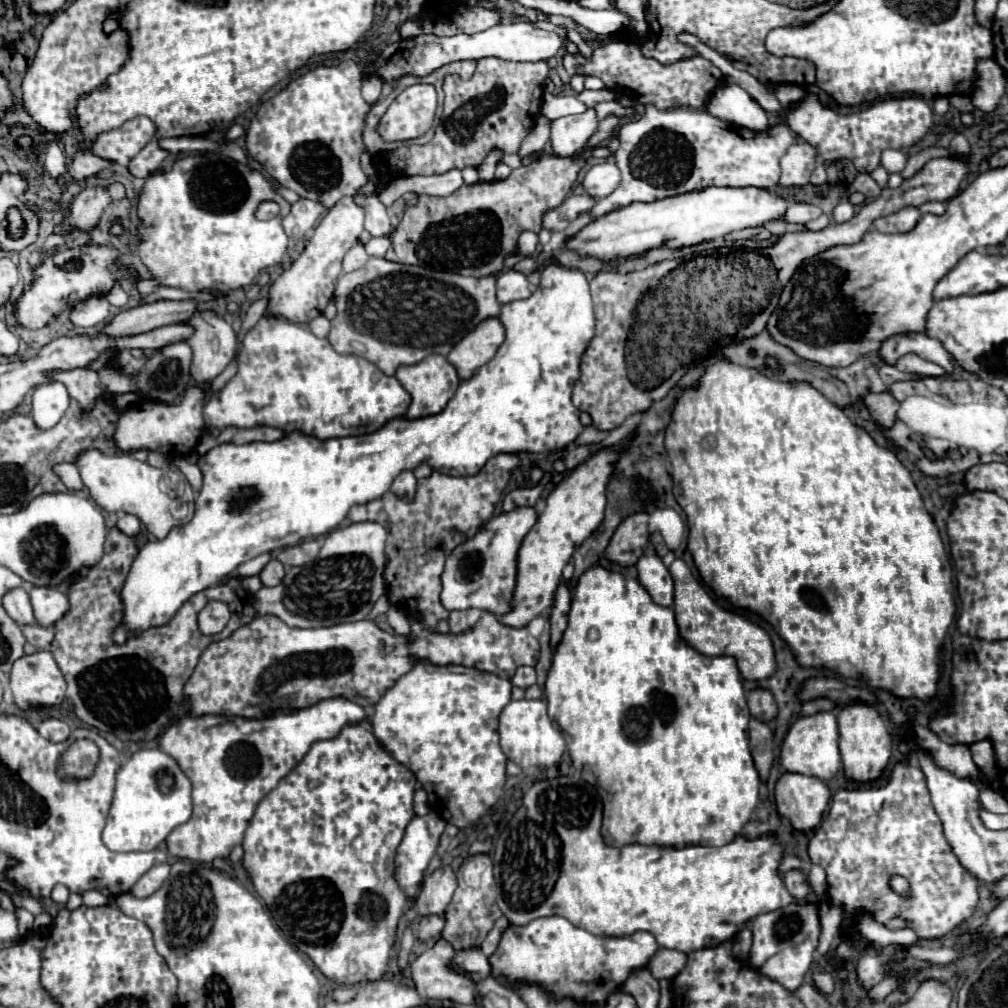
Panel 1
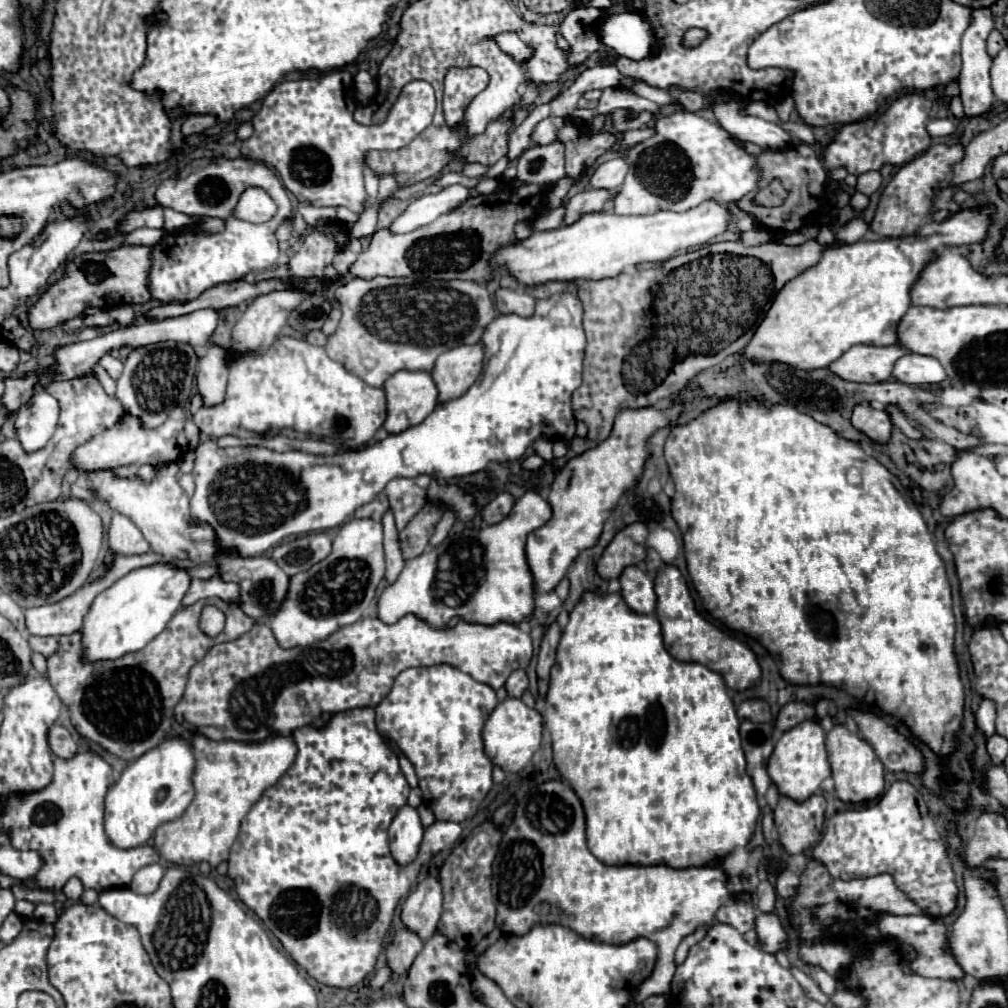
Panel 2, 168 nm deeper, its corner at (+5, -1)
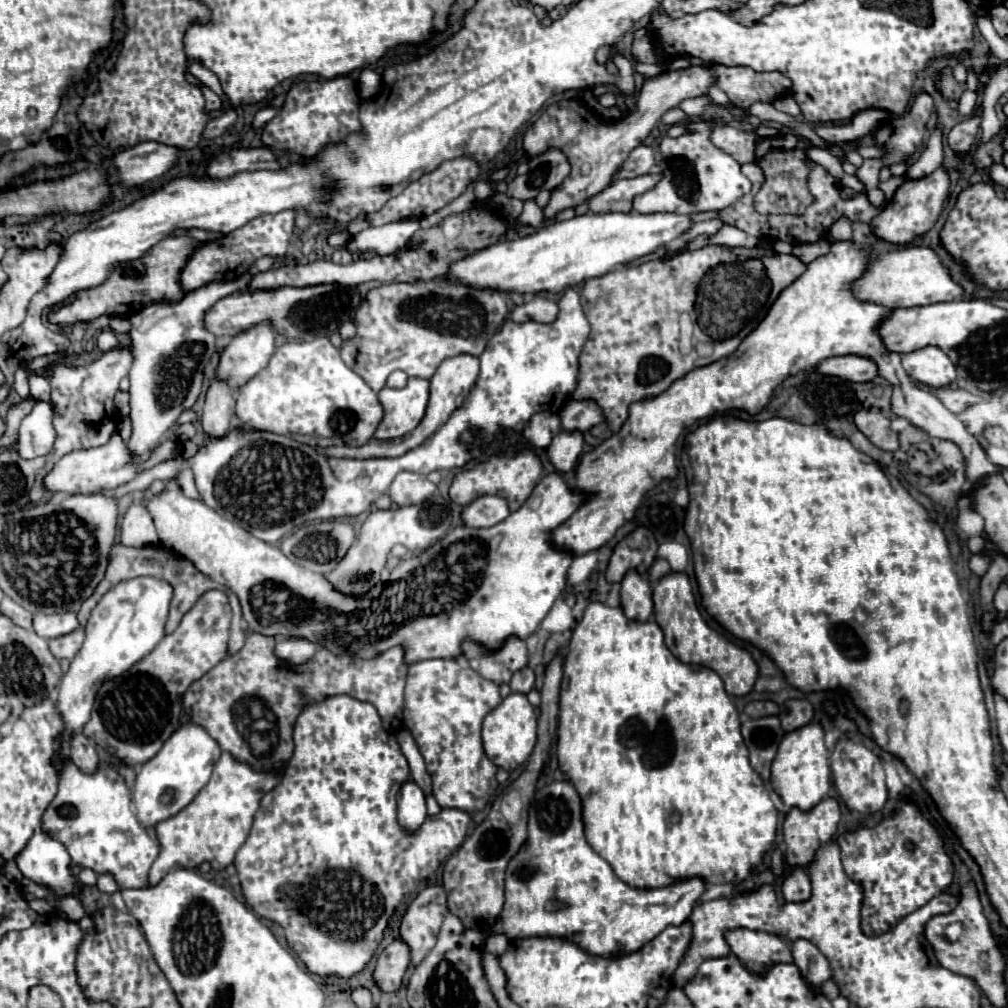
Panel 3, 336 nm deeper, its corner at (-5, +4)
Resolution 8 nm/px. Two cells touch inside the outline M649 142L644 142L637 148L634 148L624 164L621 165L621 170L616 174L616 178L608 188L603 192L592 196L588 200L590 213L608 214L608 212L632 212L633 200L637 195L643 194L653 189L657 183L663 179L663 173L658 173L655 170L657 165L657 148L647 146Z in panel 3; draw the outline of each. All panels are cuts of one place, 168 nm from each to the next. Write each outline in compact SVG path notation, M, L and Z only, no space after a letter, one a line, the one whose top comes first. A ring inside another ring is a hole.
M644 142L637 148L634 148L624 164L621 165L621 170L616 174L617 178L631 179L636 176L644 176L655 170L657 165L657 148L647 146L649 142Z
M656 171L631 179L616 177L608 188L588 200L590 213L632 212L632 204L636 196L653 189L661 179L663 173Z

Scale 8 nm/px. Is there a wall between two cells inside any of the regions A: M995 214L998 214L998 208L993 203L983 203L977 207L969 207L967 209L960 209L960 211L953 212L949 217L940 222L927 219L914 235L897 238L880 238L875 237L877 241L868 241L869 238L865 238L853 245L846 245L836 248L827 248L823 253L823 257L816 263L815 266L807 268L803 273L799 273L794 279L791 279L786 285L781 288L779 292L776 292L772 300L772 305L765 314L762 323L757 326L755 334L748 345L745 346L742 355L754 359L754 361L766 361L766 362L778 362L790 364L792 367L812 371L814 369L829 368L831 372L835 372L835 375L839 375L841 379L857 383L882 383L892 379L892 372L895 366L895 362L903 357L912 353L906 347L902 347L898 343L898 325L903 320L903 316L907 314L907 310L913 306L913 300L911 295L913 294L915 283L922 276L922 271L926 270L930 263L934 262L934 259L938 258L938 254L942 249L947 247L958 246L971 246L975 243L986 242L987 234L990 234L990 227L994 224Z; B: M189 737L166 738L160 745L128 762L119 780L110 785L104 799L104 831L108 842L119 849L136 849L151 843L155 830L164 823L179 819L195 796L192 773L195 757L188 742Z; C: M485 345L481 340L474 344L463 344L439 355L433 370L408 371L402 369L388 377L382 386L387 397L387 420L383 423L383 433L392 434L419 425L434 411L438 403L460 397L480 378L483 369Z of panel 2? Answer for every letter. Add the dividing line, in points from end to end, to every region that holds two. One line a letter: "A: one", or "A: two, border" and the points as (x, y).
A: two, border (897, 343), (885, 345), (854, 344), (827, 367)
B: one
C: two, border (430, 372), (438, 390), (437, 398), (439, 401)

